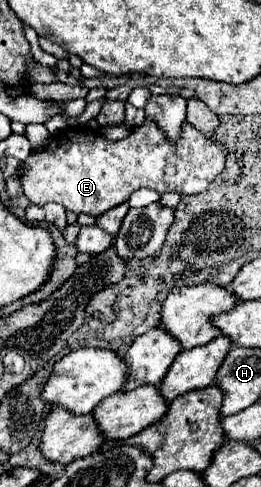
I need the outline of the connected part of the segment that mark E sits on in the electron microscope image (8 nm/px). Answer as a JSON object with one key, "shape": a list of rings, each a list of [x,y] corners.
{"shape":[[[146,121],[138,129],[132,129],[130,137],[122,141],[110,141],[100,131],[92,131],[88,127],[70,127],[62,135],[54,135],[52,141],[40,149],[32,151],[32,155],[20,163],[20,183],[24,195],[30,199],[30,203],[60,203],[66,211],[74,211],[76,215],[102,215],[116,207],[118,203],[128,201],[130,193],[148,187],[158,193],[164,191],[176,191],[180,195],[196,195],[208,189],[208,185],[216,179],[216,175],[224,169],[224,157],[226,151],[218,143],[206,139],[196,127],[190,123],[184,125],[182,137],[178,143],[168,143],[164,133],[156,127],[154,121]]]}

